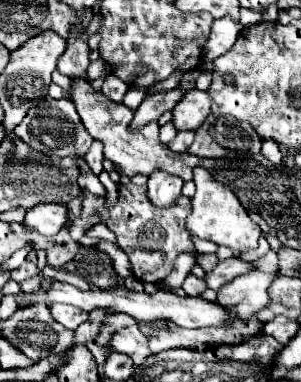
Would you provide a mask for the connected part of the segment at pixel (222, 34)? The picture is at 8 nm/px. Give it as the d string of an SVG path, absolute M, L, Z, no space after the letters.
M229 16L215 20L211 26L211 32L209 32L209 40L203 46L203 54L201 54L203 62L213 62L215 58L229 52L229 48L235 44L241 30L243 30L243 26L233 22Z

